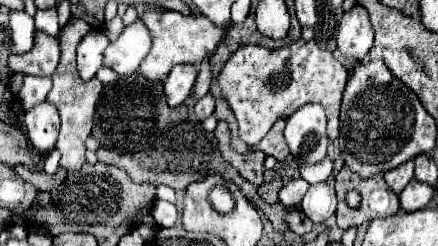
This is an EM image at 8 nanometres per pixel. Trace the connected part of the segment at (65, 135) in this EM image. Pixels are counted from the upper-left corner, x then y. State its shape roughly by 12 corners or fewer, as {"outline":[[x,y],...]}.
{"outline":[[79,18],[61,26],[61,60],[47,102],[61,114],[55,150],[79,172],[91,134],[99,78],[77,72],[77,46],[91,30]]}

